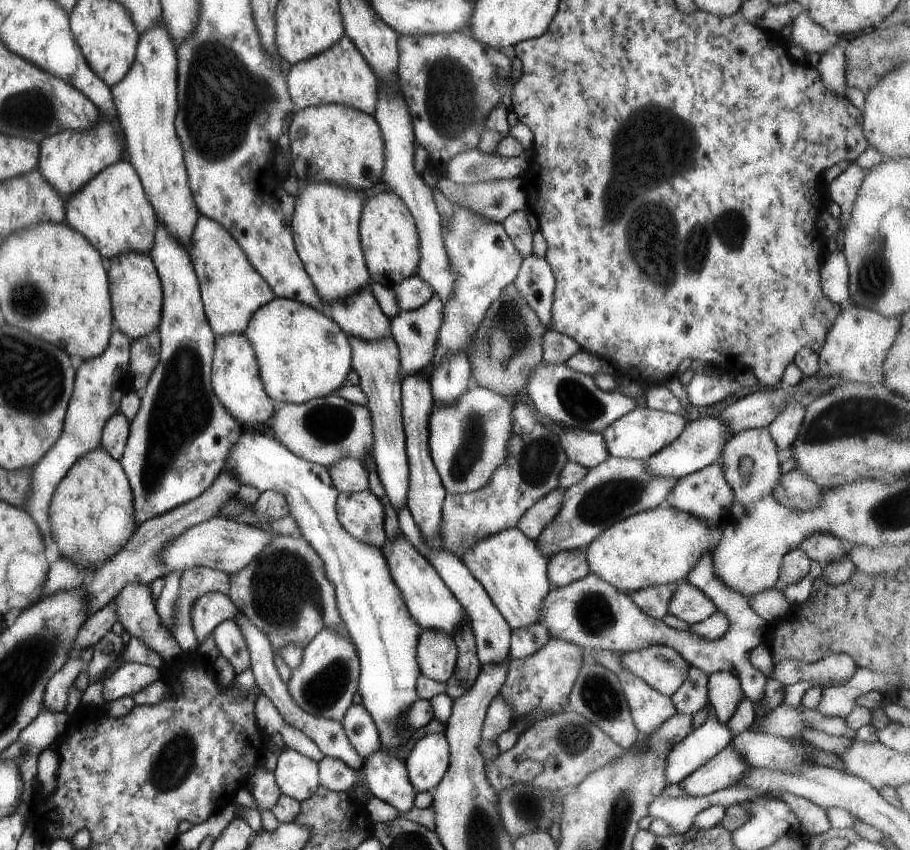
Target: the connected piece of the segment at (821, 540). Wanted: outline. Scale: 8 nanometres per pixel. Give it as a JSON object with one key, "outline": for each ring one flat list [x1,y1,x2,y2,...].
{"outline":[[826,532,806,536,806,540,802,540,798,549,803,550,812,561,820,562,823,566,832,560,840,560,849,551,845,541]]}

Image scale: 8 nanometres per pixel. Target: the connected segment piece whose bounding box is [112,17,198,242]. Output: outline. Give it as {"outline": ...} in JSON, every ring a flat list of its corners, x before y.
{"outline":[[162,17,154,22,150,30,142,33,136,52,138,56,130,72,112,88,114,106,120,114,118,122,122,130,126,130,124,138,128,160,142,178,148,200,156,208,158,218,178,240,190,242,190,234,194,232,198,220,198,210,188,188,188,174,182,162,182,146,174,132,174,116,178,112,178,53]]}

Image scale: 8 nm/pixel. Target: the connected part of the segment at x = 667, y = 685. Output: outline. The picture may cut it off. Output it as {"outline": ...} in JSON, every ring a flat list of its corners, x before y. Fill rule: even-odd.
{"outline":[[652,645,636,652,621,653,620,664,642,678,660,694,671,697,688,678,690,664,673,648]]}

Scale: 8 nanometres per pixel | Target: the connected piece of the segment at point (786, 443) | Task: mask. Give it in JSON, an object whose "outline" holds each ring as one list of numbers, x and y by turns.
{"outline":[[790,402,767,426,778,450,792,448,794,440,798,438,798,430,802,426,804,417,804,406,798,402]]}

